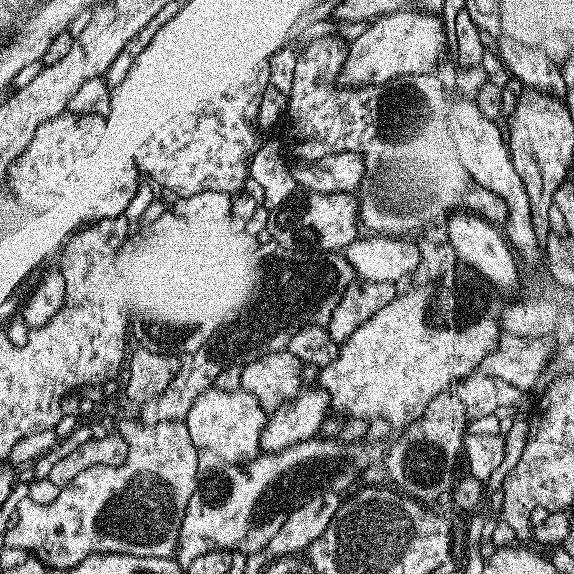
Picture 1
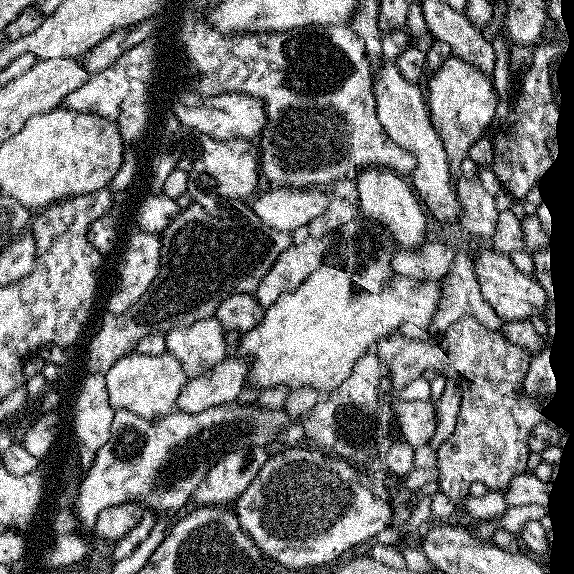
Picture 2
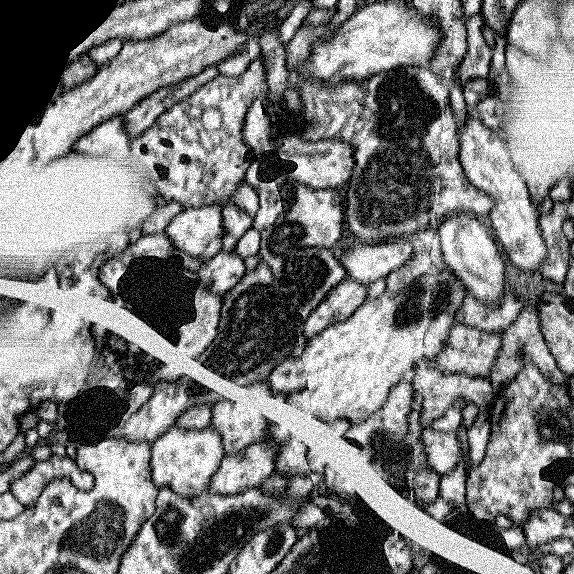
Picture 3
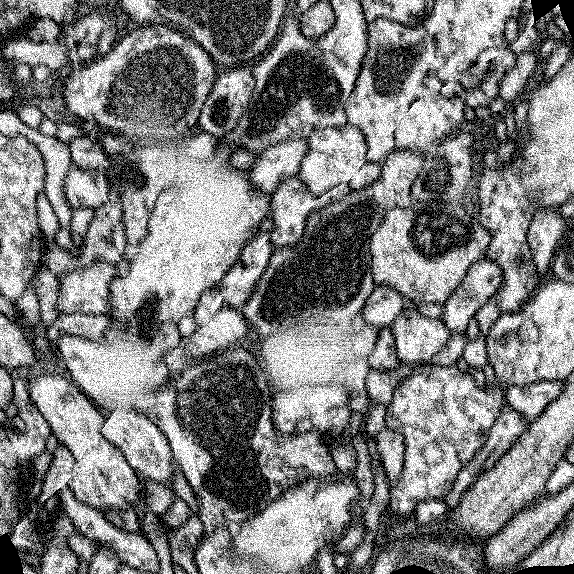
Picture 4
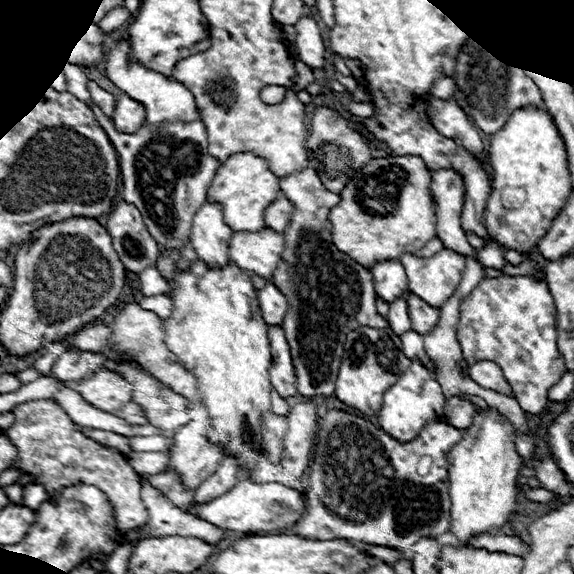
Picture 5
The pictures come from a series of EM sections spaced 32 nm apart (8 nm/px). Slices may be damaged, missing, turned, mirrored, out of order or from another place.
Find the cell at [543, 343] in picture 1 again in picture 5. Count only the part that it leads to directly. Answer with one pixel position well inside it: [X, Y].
[194, 458]

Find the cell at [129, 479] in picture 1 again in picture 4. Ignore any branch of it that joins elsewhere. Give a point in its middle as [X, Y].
[429, 62]

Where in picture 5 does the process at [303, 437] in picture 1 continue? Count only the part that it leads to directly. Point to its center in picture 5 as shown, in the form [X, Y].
[209, 236]

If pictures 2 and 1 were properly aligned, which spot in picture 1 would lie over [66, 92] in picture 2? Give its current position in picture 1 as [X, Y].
[65, 100]

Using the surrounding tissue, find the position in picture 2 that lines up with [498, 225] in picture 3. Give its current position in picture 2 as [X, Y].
[416, 183]

